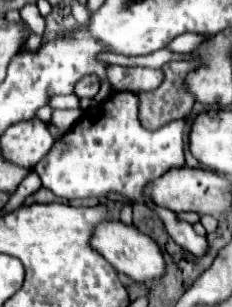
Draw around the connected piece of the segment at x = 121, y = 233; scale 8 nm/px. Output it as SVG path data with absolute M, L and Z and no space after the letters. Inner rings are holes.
M102 220L96 226L96 230L92 232L90 242L92 242L92 248L98 254L104 254L104 258L118 272L122 272L122 274L126 274L126 276L130 276L130 278L134 278L138 282L160 278L164 274L166 264L164 264L164 258L162 258L162 252L158 248L158 244L150 236L138 232L134 226L126 226L120 220L106 220L106 222Z

